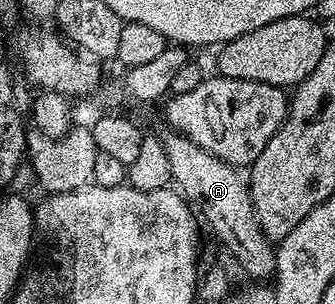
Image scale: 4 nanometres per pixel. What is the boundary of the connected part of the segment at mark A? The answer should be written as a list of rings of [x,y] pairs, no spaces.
[[[167,132],[162,135],[165,157],[169,162],[171,182],[177,187],[178,193],[187,199],[197,211],[198,217],[215,233],[215,238],[235,257],[235,262],[251,277],[251,280],[267,280],[275,272],[275,246],[270,238],[263,235],[263,230],[257,224],[257,218],[251,204],[251,191],[238,169],[229,165],[225,160],[213,156],[213,152],[205,152],[197,144],[193,144],[184,134]]]

